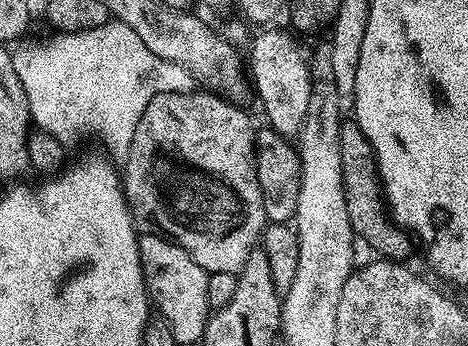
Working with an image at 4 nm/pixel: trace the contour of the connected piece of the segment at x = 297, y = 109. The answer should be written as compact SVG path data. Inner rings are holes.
M266 27L254 37L250 45L248 77L254 80L254 89L262 100L269 128L278 132L283 139L297 138L308 115L308 94L312 91L310 82L310 62L307 50L298 46L299 38L293 32L285 33L278 27Z

